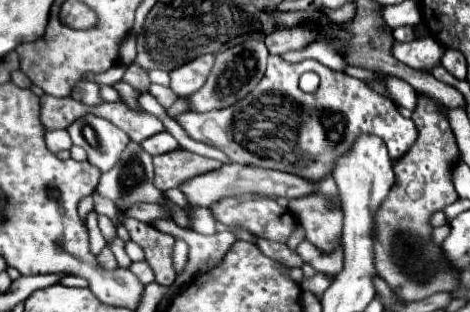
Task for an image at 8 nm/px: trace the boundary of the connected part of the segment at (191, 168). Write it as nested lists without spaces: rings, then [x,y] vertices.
[[[176,149],[164,155],[156,155],[154,157],[154,185],[162,191],[172,189],[172,187],[178,187],[182,181],[214,171],[220,165],[222,165],[220,161],[206,159],[186,149]]]

